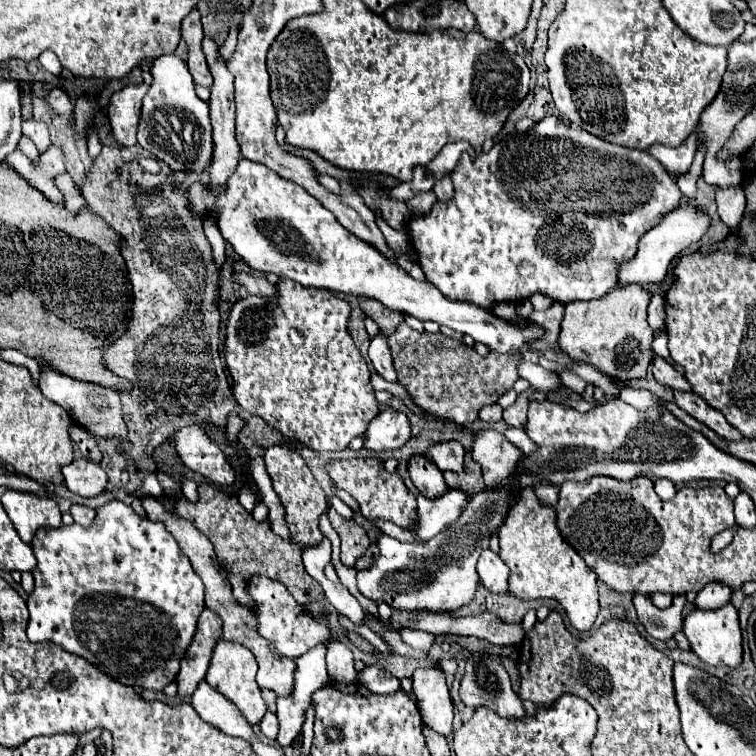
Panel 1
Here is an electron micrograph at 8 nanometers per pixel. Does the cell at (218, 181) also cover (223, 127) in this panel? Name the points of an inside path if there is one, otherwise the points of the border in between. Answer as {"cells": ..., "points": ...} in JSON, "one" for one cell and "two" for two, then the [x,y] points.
{"cells":"one","points":[[225,153]]}

